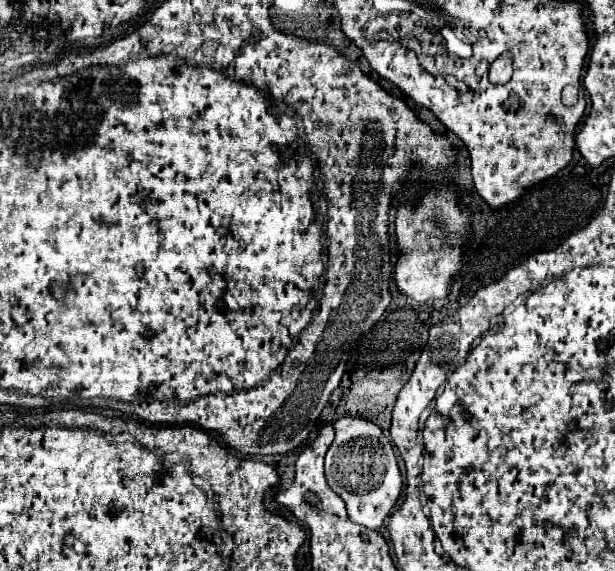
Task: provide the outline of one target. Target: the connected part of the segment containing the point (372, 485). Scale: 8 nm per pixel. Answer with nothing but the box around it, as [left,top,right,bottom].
[326,418,402,530]

